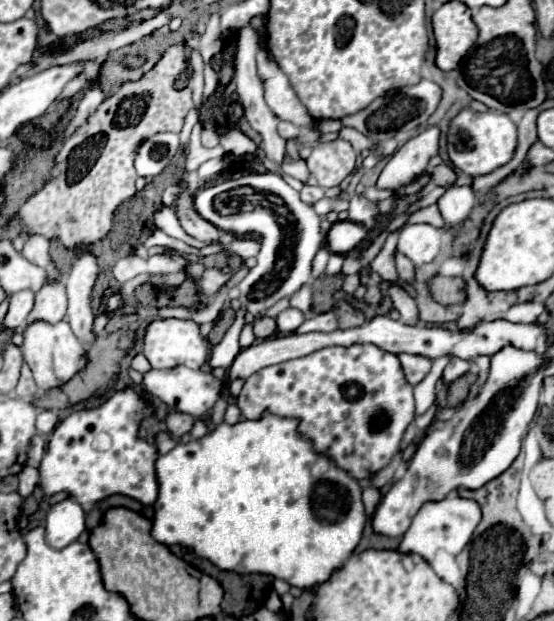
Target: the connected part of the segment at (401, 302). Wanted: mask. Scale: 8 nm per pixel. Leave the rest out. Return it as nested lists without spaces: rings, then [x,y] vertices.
[[[391,283],[389,289],[387,289],[387,295],[389,295],[393,307],[401,313],[401,319],[403,321],[407,321],[407,323],[415,323],[417,321],[417,305],[415,305],[415,299],[405,291],[403,285]]]

